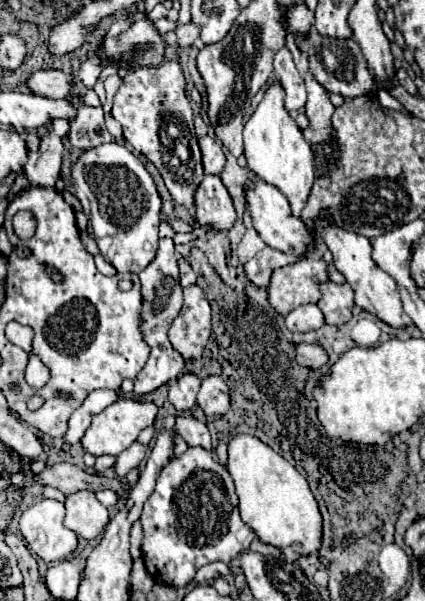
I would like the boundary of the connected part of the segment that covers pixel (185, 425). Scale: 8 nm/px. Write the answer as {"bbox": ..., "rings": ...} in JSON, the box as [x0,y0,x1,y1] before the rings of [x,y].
{"bbox":[176,415,212,451],"rings":[[[178,415],[178,417],[176,417],[176,431],[182,435],[182,439],[184,439],[190,447],[200,445],[200,447],[204,447],[206,451],[212,451],[212,447],[210,447],[210,431],[208,431],[206,423],[200,421],[198,417]]]}

